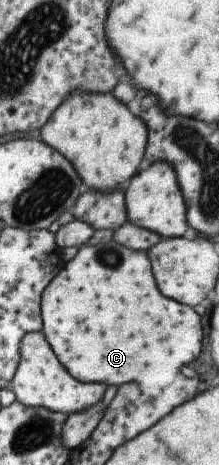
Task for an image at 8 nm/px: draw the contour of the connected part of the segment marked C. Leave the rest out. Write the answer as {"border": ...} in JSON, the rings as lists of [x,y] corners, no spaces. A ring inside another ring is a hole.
{"border":[[[105,236],[97,245],[79,248],[79,254],[63,264],[61,271],[47,284],[40,299],[41,334],[59,364],[79,382],[103,382],[119,386],[133,382],[137,372],[147,366],[147,346],[169,352],[175,364],[189,364],[201,348],[201,320],[193,308],[159,296],[146,252],[131,252]]]}

